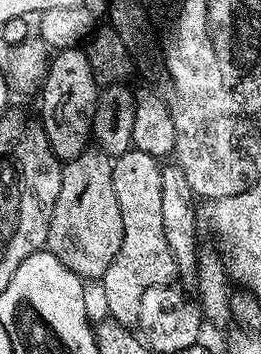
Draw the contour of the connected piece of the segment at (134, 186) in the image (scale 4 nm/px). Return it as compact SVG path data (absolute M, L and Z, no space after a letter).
M135 148L118 156L112 163L114 168L114 196L118 196L118 208L122 208L122 248L117 258L104 273L104 306L108 309L107 317L129 328L139 323L142 313L142 296L150 288L170 286L177 281L178 275L174 264L174 252L166 244L166 232L162 229L162 162Z

